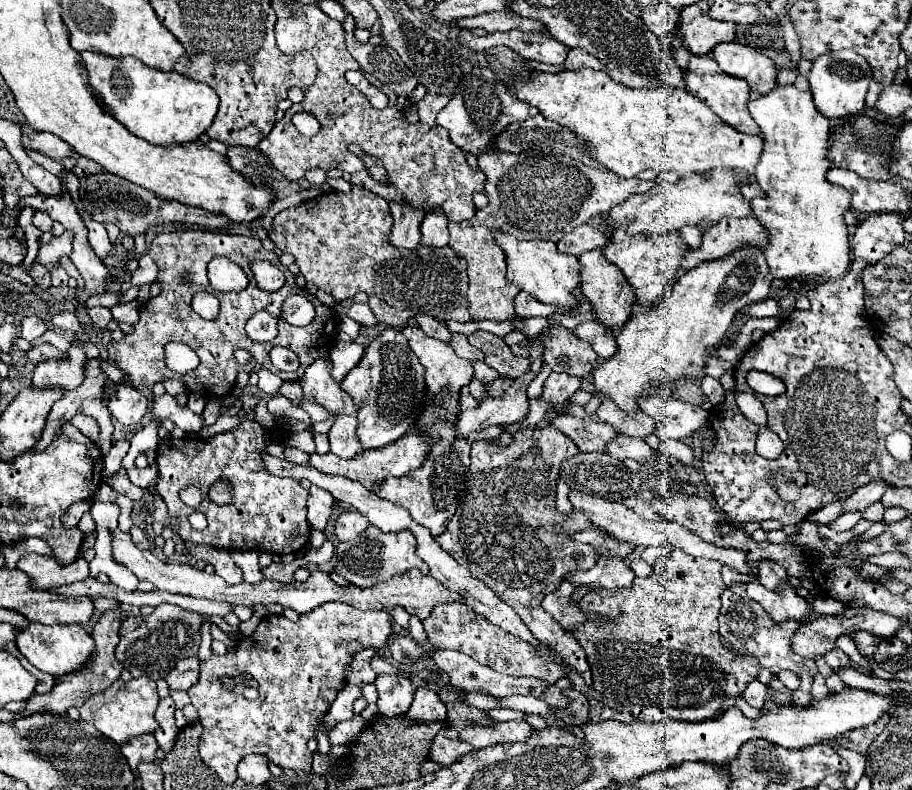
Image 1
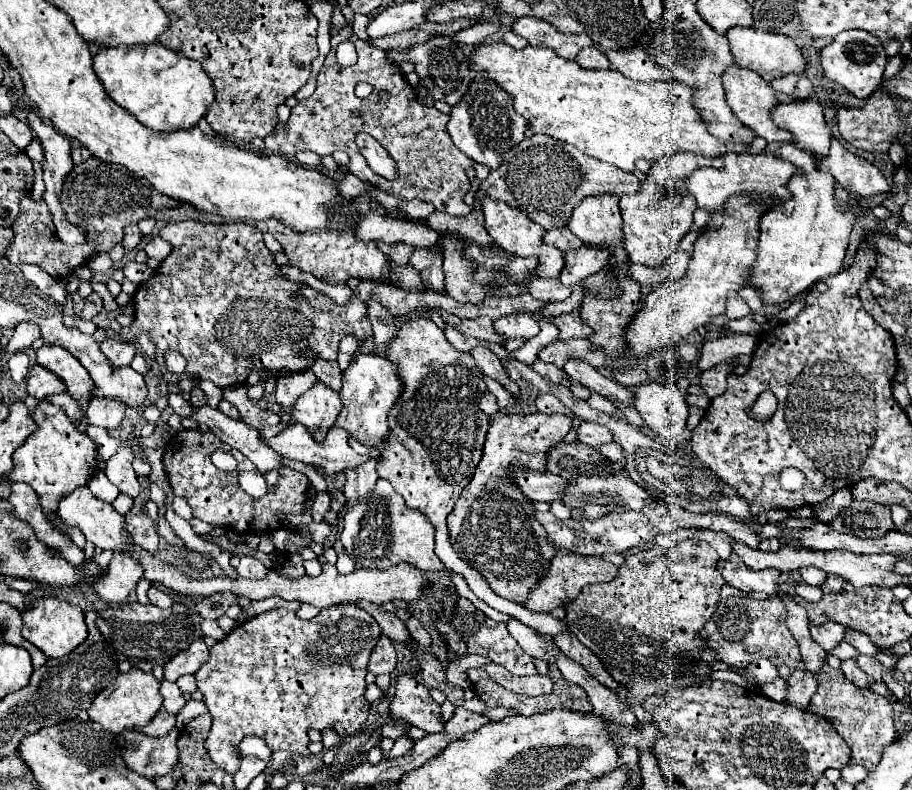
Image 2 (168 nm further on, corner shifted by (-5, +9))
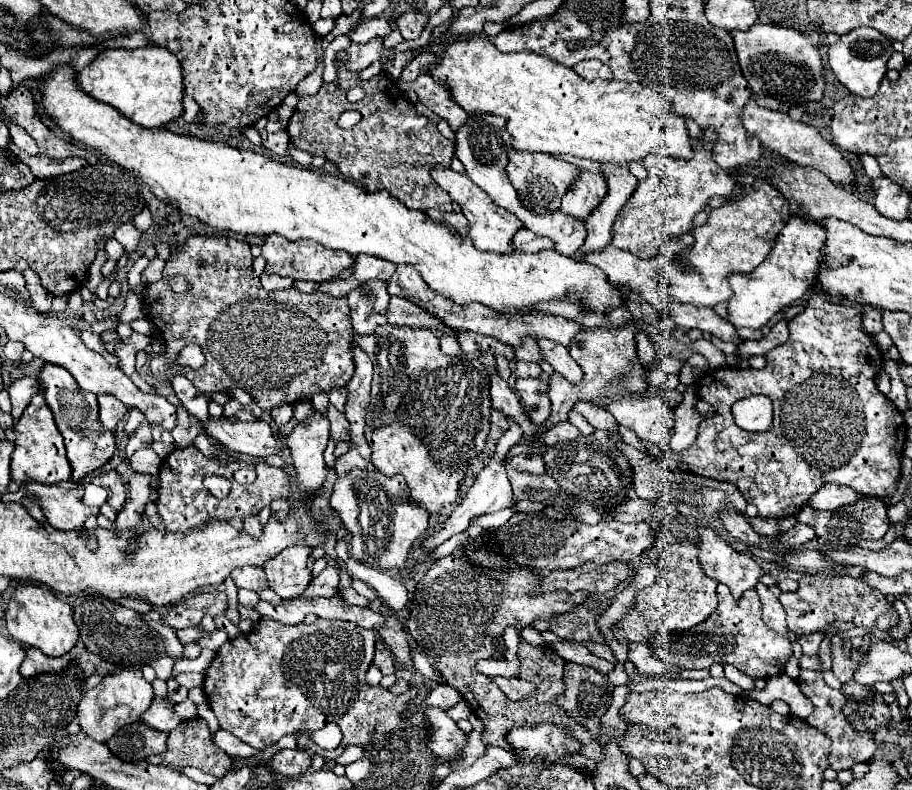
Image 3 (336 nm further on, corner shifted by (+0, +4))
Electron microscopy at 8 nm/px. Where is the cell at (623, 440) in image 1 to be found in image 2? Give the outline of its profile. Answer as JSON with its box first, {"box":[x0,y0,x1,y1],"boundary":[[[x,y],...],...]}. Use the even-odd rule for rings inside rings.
{"box":[578,422,614,448],"boundary":[[[582,422],[578,426],[578,440],[588,444],[588,446],[600,448],[608,442],[614,442],[614,434],[606,426],[600,426],[600,424],[594,424],[594,422]]]}

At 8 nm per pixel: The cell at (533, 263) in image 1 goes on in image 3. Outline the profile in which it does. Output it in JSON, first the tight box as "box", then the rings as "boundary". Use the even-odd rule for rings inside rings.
{"box":[429,167,523,253],"boundary":[[[431,167],[429,173],[431,173],[433,181],[437,185],[441,185],[441,189],[445,189],[455,203],[461,205],[461,211],[469,221],[467,235],[477,249],[497,251],[497,253],[511,253],[513,251],[513,247],[509,247],[511,237],[523,227],[523,223],[517,221],[515,215],[509,215],[509,211],[503,211],[501,207],[497,207],[489,199],[489,195],[485,195],[485,191],[481,191],[465,173],[455,173],[451,167]]]}

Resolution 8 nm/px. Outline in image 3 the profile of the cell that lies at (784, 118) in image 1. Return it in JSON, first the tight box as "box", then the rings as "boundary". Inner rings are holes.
{"box":[727,215,825,329],"boundary":[[[793,215],[777,235],[771,253],[759,267],[755,267],[751,273],[729,277],[733,295],[729,299],[727,319],[735,327],[761,329],[773,319],[773,315],[791,307],[811,289],[813,277],[817,275],[817,267],[821,265],[823,243],[825,243],[825,229],[821,229],[819,223],[803,221],[801,217]]]}

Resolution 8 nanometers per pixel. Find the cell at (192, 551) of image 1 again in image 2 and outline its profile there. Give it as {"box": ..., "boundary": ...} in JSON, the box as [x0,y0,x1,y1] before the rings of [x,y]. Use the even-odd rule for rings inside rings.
{"box":[232,556,268,578],"boundary":[[[232,556],[232,566],[238,572],[238,576],[246,576],[246,578],[264,578],[268,568],[254,556]]]}

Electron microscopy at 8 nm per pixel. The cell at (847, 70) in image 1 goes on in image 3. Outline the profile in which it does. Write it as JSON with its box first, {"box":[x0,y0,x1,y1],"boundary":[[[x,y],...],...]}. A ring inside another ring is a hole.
{"box":[829,27,893,97],"boundary":[[[855,27],[853,31],[841,35],[829,47],[829,65],[835,73],[835,77],[851,93],[855,93],[859,97],[871,97],[877,93],[877,87],[887,73],[887,61],[891,55],[893,55],[893,45],[883,33],[875,31],[873,27]]]}

